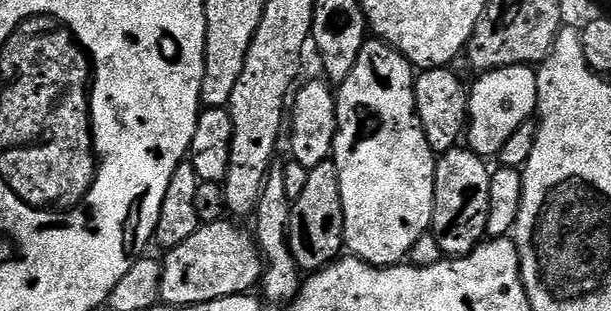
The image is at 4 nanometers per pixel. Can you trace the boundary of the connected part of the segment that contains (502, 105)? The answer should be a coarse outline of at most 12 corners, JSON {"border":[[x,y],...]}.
{"border":[[533,66],[469,90],[467,146],[492,160],[538,113]]}

